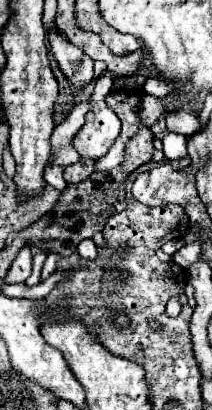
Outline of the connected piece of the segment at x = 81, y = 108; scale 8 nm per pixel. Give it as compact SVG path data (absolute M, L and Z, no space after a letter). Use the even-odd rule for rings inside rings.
M90 100L78 102L72 112L54 128L50 136L50 160L48 166L66 166L80 160L80 154L72 146L72 138L84 124L84 116L90 110Z

